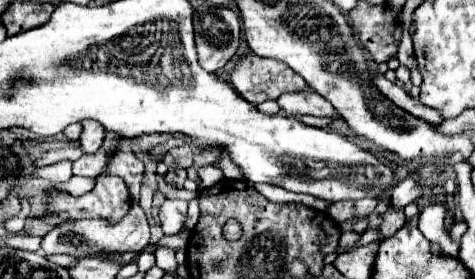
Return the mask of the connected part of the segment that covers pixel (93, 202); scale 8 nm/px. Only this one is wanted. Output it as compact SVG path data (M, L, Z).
M99 175L95 187L83 197L53 193L47 213L51 217L49 219L51 225L89 217L105 217L117 221L129 211L129 207L131 201L125 181L113 175Z

